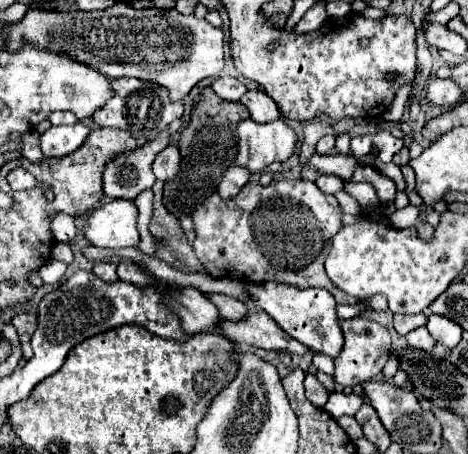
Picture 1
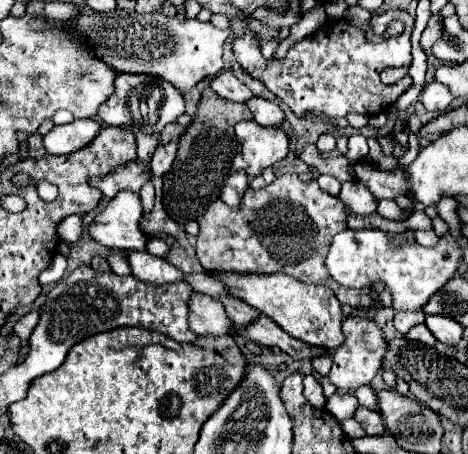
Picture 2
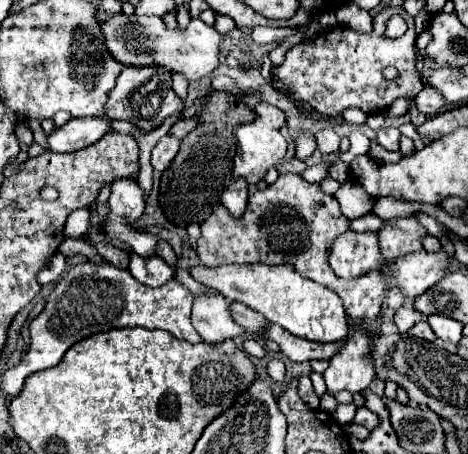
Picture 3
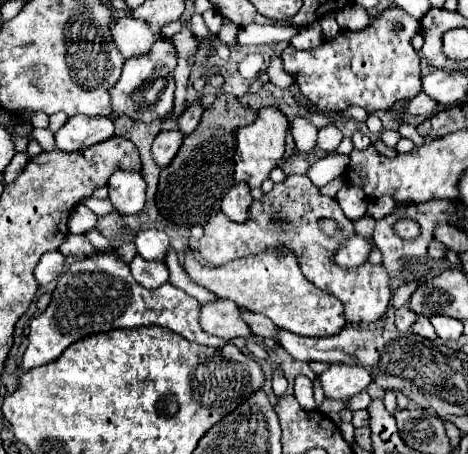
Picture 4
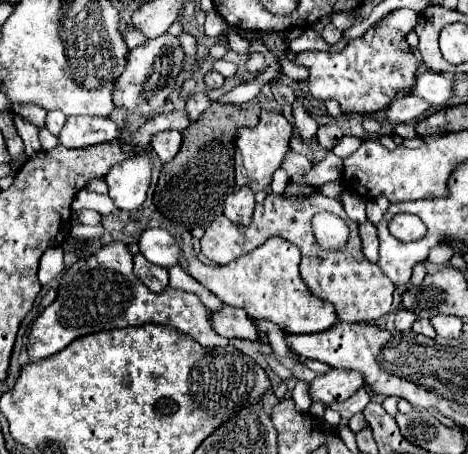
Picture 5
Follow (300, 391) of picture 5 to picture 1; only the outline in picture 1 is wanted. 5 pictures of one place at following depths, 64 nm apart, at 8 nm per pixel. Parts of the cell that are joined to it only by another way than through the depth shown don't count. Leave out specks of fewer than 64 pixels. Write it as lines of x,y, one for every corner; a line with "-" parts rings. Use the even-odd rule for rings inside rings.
306,374
306,382
304,382
304,388
306,388
306,398
314,404
314,406
318,406
318,408
322,408
324,404
326,404
326,400
328,400
328,396
330,396
330,392
322,386
322,382
314,376
314,374

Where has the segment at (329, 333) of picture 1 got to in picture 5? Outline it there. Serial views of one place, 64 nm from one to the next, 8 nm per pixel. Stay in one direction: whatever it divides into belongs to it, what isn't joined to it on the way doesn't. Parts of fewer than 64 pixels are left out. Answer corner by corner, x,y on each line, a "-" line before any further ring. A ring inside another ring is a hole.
270,238
250,254
236,258
226,266
206,266
194,254
192,246
182,242
182,254
188,262
188,274
216,294
224,304
244,308
250,318
270,320
286,334
316,334
326,332
338,322
334,304
314,296
304,284
298,264
300,250
280,238

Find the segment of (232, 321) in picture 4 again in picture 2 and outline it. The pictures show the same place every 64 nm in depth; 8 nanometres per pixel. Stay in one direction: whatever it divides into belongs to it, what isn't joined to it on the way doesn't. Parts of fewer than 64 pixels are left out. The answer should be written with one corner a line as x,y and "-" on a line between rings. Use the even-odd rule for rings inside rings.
194,292
188,300
188,328
196,336
222,336
234,332
224,306
212,296
200,292

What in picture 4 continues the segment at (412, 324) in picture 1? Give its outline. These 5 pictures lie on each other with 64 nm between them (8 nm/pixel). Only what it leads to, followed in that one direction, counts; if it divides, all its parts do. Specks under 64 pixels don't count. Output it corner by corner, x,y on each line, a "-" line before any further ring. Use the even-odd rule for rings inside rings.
406,304
402,306
402,308
398,308
396,310
396,328
400,330
400,332
408,332
410,330
410,326
416,322
416,312
412,312

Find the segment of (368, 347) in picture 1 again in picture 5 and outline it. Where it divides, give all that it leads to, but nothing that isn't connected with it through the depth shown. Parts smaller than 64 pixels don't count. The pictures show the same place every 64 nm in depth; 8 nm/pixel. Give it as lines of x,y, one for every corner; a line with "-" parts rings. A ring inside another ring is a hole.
332,368
328,374
320,374
310,382
310,396
312,400
320,400
324,404
344,402
364,386
366,386
366,380
360,372

